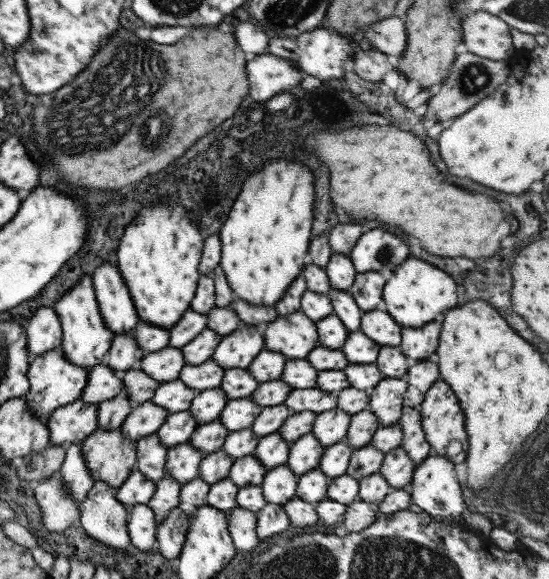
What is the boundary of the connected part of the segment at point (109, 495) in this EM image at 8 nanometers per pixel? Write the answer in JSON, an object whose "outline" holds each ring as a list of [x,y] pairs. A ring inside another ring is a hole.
{"outline":[[[92,481],[88,491],[85,502],[81,502],[79,506],[77,525],[80,525],[89,537],[109,548],[129,548],[130,538],[126,529],[128,508],[115,500],[115,490],[108,487],[105,481]]]}

